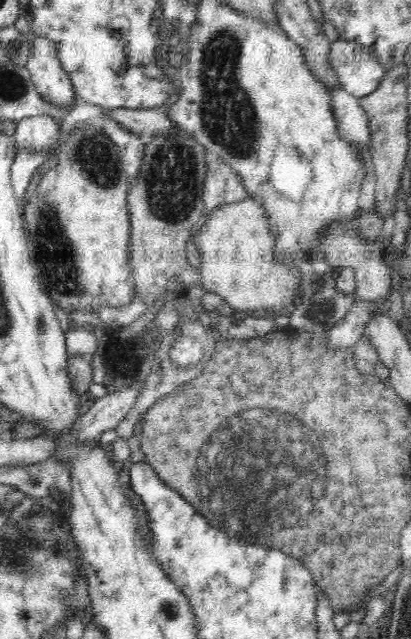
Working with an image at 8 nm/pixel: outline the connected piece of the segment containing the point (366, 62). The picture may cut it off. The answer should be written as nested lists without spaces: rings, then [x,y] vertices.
[[[345,39],[331,43],[329,62],[336,71],[339,85],[359,98],[376,91],[386,72],[368,47]]]

